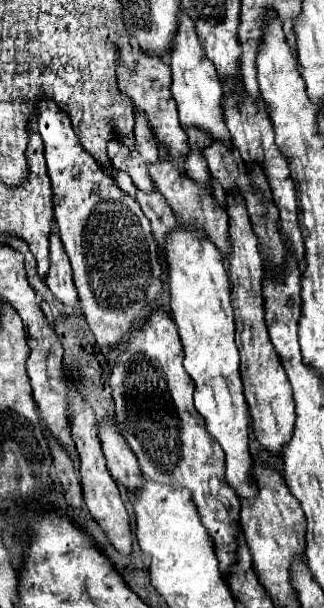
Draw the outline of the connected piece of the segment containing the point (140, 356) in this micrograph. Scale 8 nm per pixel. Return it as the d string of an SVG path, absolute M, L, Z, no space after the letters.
M163 307L153 309L149 313L147 321L129 335L127 345L117 355L109 385L113 389L115 421L117 421L119 433L125 437L125 441L137 455L141 473L151 481L167 483L173 487L187 487L191 491L191 501L195 503L201 523L207 527L207 533L211 535L211 539L215 543L219 567L221 567L221 573L225 575L237 555L235 521L239 519L241 503L239 503L239 497L235 495L235 489L229 487L229 483L223 475L225 473L223 449L219 447L219 443L215 443L211 433L205 429L203 417L195 411L195 405L193 405L195 385L191 383L191 377L183 369L183 347L181 347L181 339L179 339L175 321L169 311L165 311Z

